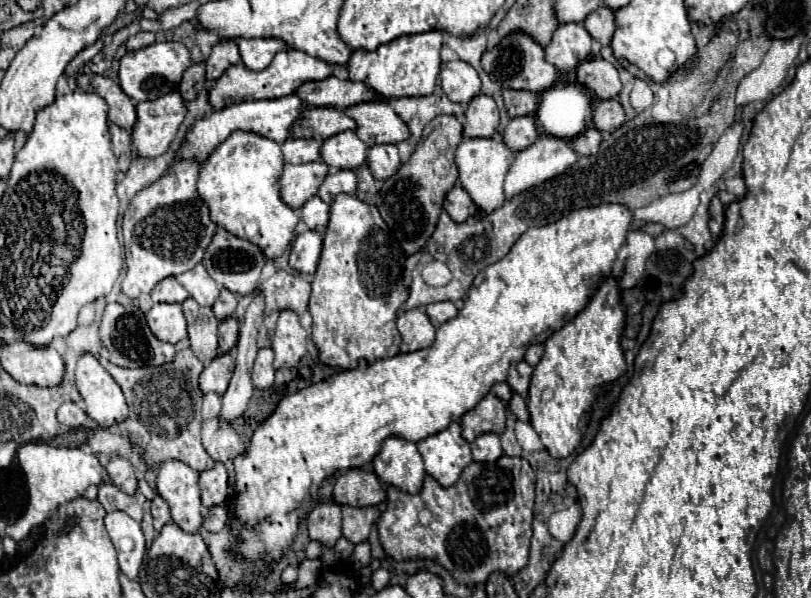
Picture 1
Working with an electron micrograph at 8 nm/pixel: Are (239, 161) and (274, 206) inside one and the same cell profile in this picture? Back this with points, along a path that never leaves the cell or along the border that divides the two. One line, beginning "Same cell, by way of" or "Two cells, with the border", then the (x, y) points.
Same cell, by way of (248, 173)

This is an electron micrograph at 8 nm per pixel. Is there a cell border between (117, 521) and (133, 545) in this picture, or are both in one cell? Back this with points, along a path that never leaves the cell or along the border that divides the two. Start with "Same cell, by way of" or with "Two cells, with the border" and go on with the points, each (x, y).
Same cell, by way of (117, 543)

